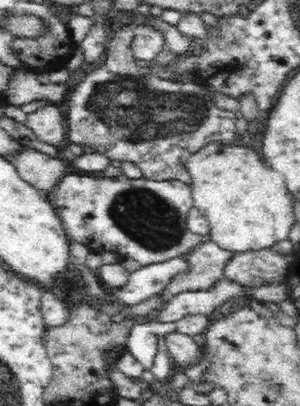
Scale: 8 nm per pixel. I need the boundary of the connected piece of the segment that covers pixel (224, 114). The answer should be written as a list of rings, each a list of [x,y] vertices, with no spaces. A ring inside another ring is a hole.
[[[133,25],[118,27],[107,39],[106,62],[96,71],[90,71],[90,76],[84,77],[81,83],[74,87],[70,99],[63,104],[64,109],[68,111],[68,139],[74,144],[94,149],[111,160],[135,163],[141,169],[143,178],[152,181],[178,179],[190,184],[191,178],[185,166],[186,158],[210,142],[238,143],[235,136],[240,126],[236,115],[220,109],[212,93],[206,91],[201,84],[173,83],[155,76],[149,76],[147,79],[142,77],[134,62],[136,59],[131,49],[132,39]]]

